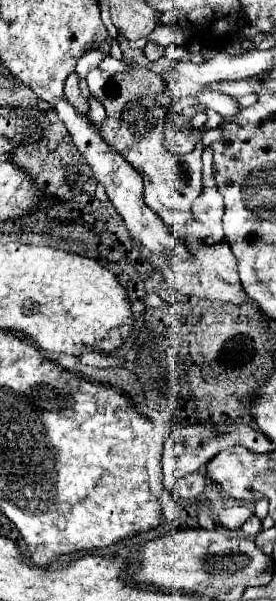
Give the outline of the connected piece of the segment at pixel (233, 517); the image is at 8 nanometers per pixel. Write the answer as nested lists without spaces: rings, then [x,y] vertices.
[[[231,506],[219,512],[217,516],[217,524],[227,528],[227,530],[239,530],[241,524],[253,516],[253,510],[245,508],[245,506]]]

